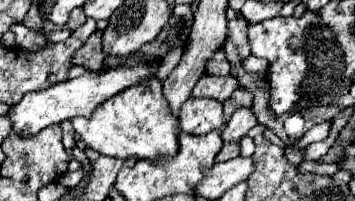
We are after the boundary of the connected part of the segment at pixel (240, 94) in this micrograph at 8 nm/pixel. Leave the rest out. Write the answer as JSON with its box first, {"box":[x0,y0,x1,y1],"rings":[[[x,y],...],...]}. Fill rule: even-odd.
{"box":[224,87,252,117],"rings":[[[238,87],[232,93],[232,97],[224,103],[224,115],[230,117],[238,107],[252,107],[252,95],[246,89],[242,89],[242,87]]]}

